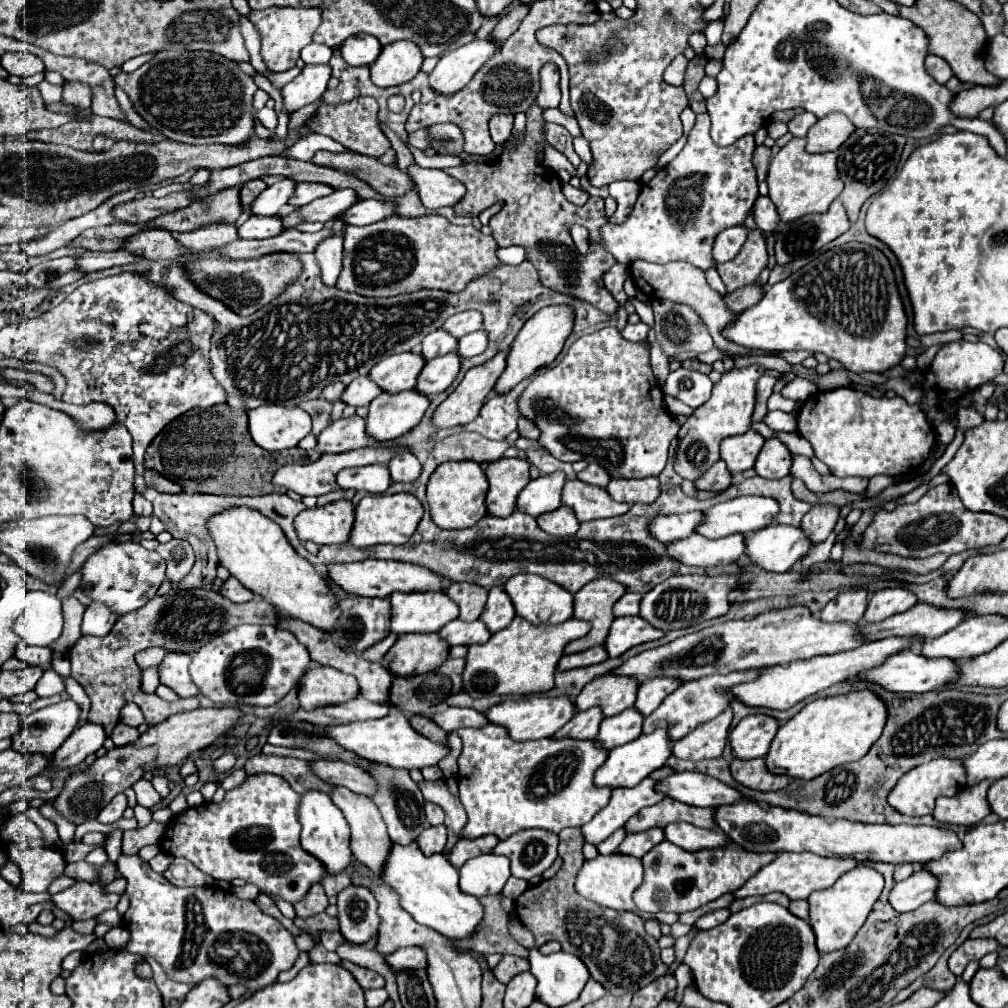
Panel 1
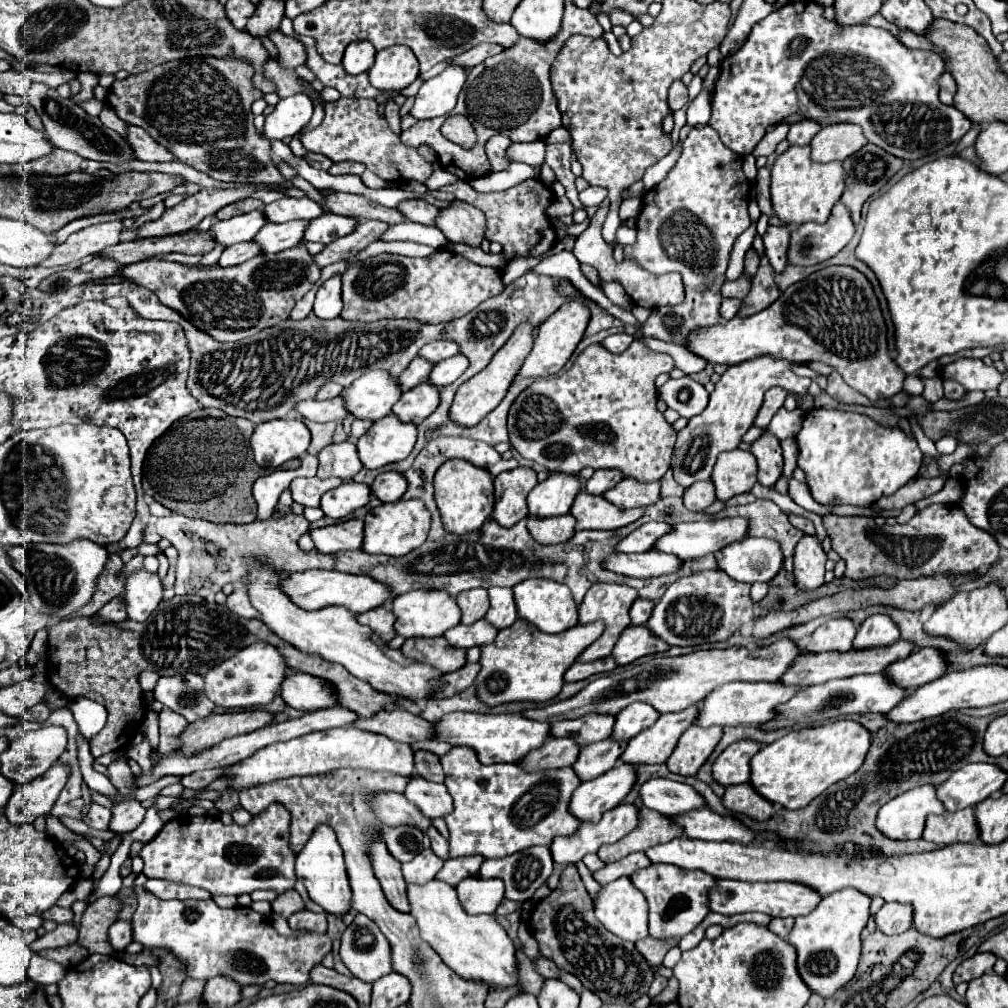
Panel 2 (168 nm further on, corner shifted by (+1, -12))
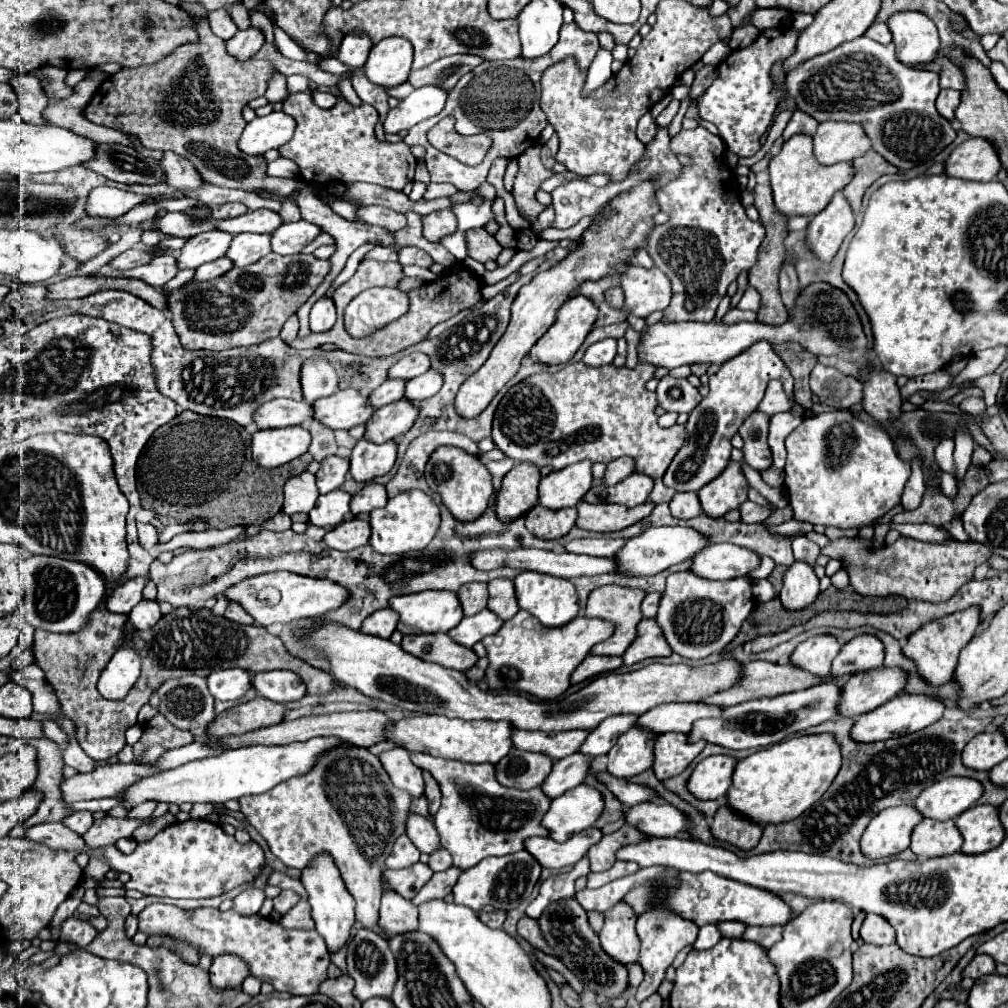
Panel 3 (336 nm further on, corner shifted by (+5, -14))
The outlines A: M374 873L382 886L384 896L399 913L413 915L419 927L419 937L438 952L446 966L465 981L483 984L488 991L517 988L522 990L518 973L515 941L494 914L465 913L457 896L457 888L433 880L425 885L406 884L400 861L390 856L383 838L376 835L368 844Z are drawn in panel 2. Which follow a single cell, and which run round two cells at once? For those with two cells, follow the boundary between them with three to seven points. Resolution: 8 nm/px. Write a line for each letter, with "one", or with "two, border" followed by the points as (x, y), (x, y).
A: two, border (407, 884), (406, 896), (410, 907), (409, 912)

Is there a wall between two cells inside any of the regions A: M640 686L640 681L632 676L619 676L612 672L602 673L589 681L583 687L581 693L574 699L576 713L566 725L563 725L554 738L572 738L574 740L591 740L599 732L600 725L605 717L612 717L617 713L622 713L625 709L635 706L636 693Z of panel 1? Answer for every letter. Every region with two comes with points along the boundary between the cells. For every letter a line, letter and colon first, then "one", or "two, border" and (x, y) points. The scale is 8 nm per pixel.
A: two, border (576, 712), (596, 706), (604, 717)

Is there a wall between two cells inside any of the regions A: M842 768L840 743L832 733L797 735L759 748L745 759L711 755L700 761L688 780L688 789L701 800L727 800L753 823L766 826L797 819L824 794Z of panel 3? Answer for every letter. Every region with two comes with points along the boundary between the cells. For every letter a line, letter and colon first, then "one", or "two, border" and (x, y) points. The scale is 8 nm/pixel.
A: two, border (738, 761), (733, 769), (731, 784), (724, 798)

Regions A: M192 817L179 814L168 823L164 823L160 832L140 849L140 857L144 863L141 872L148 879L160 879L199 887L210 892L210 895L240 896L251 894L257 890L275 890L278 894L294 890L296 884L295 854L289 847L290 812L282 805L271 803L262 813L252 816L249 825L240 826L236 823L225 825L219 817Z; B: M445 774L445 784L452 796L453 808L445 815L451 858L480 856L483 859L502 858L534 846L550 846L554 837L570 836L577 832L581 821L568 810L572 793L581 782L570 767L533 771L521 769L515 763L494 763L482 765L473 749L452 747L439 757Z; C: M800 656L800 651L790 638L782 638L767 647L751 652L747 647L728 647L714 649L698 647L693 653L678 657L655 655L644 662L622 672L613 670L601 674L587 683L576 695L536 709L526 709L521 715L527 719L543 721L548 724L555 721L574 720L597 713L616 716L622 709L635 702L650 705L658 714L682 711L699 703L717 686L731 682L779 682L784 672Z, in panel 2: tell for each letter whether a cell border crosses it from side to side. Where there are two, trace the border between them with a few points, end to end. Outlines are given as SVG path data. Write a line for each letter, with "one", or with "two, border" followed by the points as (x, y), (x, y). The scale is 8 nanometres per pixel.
A: one
B: one
C: one

